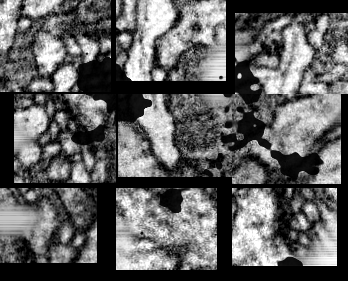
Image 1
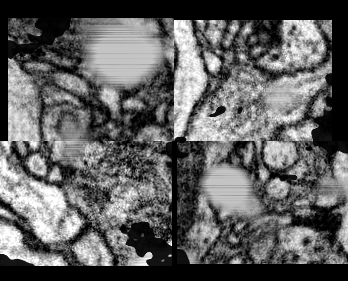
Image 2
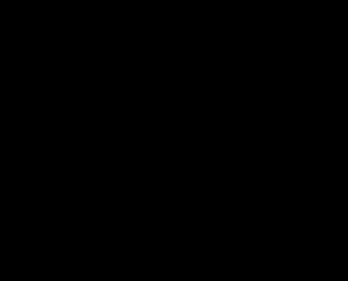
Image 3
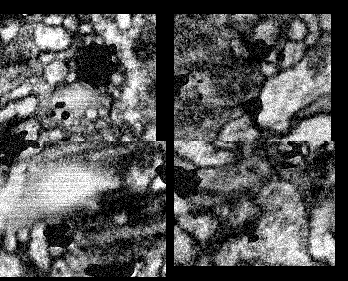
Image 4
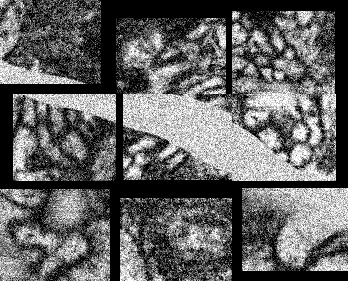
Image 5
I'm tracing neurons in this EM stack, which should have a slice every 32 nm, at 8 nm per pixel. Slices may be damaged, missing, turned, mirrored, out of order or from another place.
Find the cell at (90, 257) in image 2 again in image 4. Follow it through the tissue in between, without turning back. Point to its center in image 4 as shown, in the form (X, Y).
(241, 134)

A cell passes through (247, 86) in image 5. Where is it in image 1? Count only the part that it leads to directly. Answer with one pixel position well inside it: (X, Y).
(60, 170)

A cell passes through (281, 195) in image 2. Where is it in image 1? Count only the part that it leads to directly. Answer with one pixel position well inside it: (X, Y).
(30, 154)

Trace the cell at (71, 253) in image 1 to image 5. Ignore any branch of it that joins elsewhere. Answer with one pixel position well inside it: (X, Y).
(300, 153)

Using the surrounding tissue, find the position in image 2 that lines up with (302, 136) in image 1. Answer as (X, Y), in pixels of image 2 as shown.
(36, 217)

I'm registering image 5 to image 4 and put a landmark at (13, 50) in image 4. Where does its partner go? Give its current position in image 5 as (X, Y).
(198, 51)

